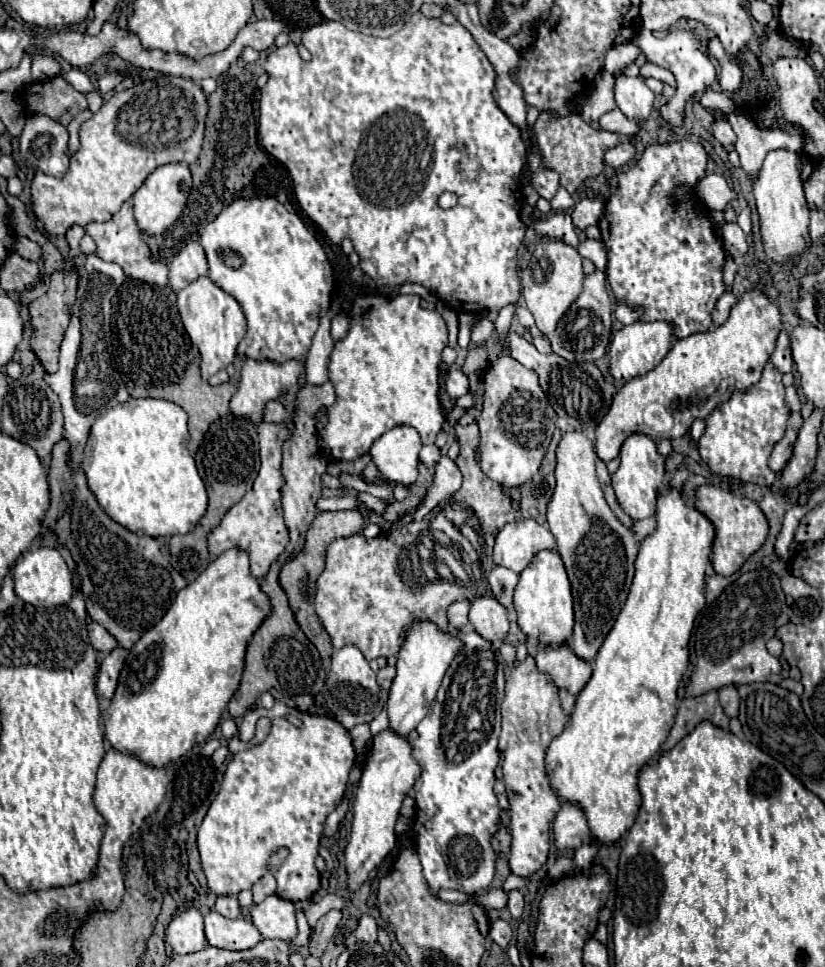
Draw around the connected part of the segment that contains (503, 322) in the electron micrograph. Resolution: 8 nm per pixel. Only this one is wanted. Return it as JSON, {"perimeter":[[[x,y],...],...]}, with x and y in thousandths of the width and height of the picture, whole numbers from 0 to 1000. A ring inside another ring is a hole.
{"perimeter":[[[617,313],[617,315],[612,315],[612,317],[605,322],[605,328],[602,328],[602,332],[600,332],[600,340],[602,340],[602,344],[605,344],[605,357],[607,357],[610,361],[612,361],[612,344],[617,342],[622,324],[624,324],[624,315]]]}

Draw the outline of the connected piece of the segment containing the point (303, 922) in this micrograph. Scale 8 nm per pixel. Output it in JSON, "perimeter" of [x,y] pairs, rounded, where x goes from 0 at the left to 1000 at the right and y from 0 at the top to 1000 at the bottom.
{"perimeter":[[[359,942],[359,950],[361,964],[358,970],[352,974],[352,980],[354,978],[372,978],[376,973],[377,960],[372,953],[372,949],[367,942]]]}

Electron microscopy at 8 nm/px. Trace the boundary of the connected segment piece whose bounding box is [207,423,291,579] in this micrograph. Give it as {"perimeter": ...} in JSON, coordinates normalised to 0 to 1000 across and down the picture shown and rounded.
{"perimeter":[[[316,437],[314,440],[314,471],[316,483],[314,491],[307,499],[307,506],[287,520],[282,522],[273,535],[268,537],[265,545],[261,545],[251,553],[251,566],[256,578],[265,576],[270,570],[280,566],[290,566],[302,574],[302,584],[304,584],[304,595],[316,599],[324,590],[326,584],[338,576],[338,572],[345,568],[350,562],[350,551],[343,541],[343,531],[341,531],[341,479],[342,479],[342,460],[343,456],[350,452],[350,440],[338,440],[338,437]]]}

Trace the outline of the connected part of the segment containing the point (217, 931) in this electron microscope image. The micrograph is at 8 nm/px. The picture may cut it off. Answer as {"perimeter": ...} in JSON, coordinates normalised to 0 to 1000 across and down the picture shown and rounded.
{"perimeter":[[[253,942],[248,946],[248,967],[253,977],[280,983],[304,981],[316,973],[316,967],[304,952],[295,948],[275,950],[263,942]]]}

